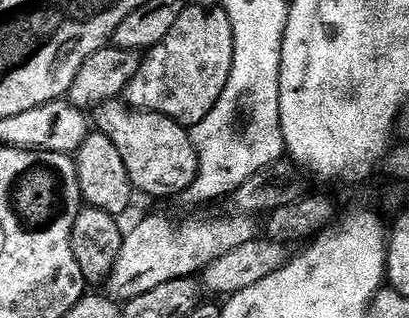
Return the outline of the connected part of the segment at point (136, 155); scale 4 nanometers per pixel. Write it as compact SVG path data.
M121 100L106 101L99 105L92 117L97 132L108 135L112 143L116 143L116 151L120 151L120 159L124 159L124 167L128 167L130 184L139 194L151 193L154 197L170 197L173 193L186 193L190 184L198 178L198 153L187 126L179 125L171 117L159 113L146 113L143 109L132 109Z

